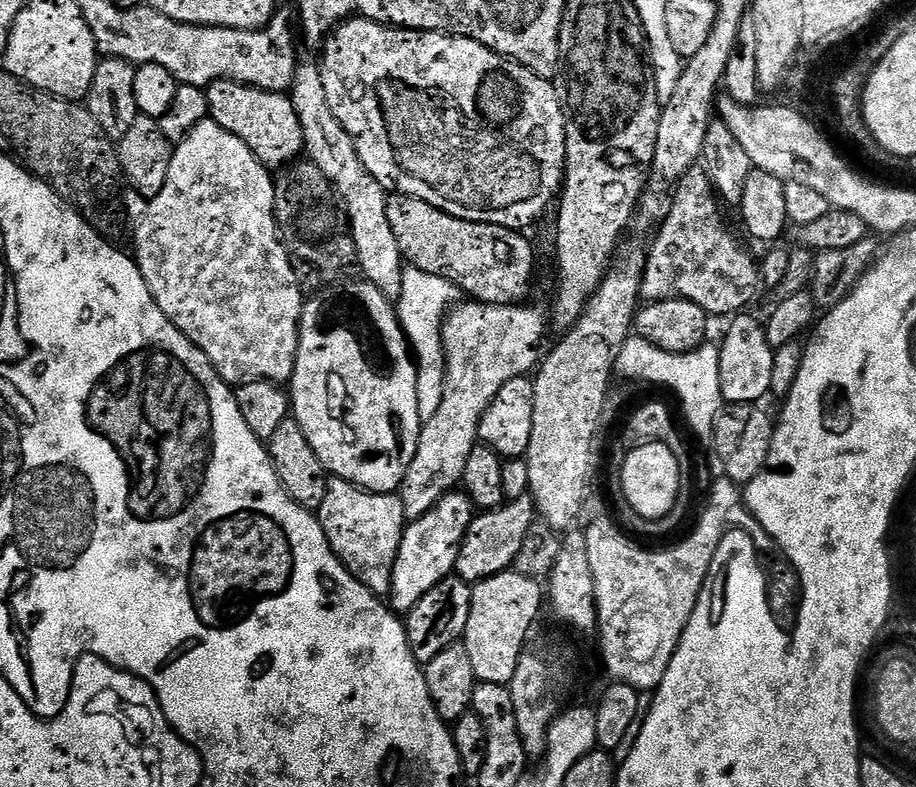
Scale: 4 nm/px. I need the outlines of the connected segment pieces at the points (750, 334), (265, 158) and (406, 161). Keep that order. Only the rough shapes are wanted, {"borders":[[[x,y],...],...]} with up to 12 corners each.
{"borders":[[[731,317],[720,349],[720,399],[771,393],[774,349],[764,324]],[[209,84],[208,114],[269,170],[301,159],[291,95]],[[344,21],[326,102],[392,194],[528,227],[556,84],[465,36]]]}

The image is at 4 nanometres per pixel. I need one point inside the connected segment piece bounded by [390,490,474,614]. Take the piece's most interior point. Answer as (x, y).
(427, 554)

